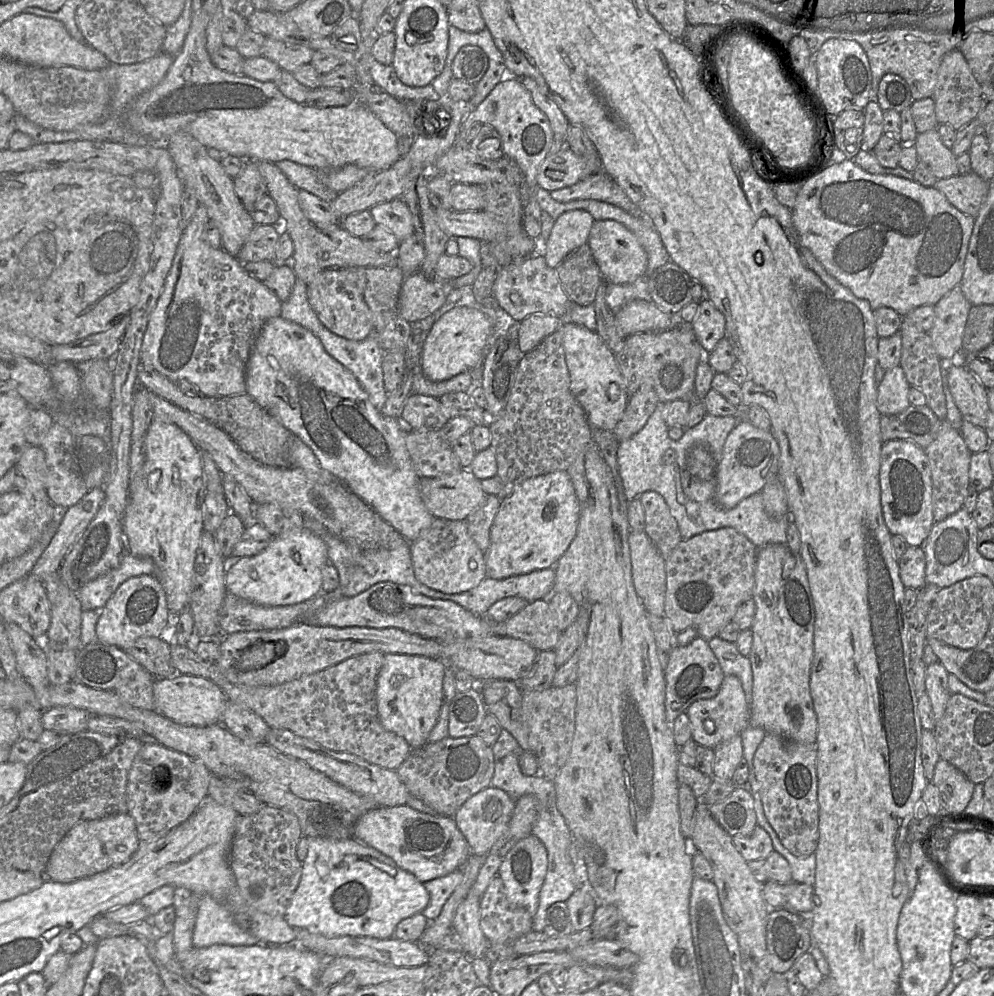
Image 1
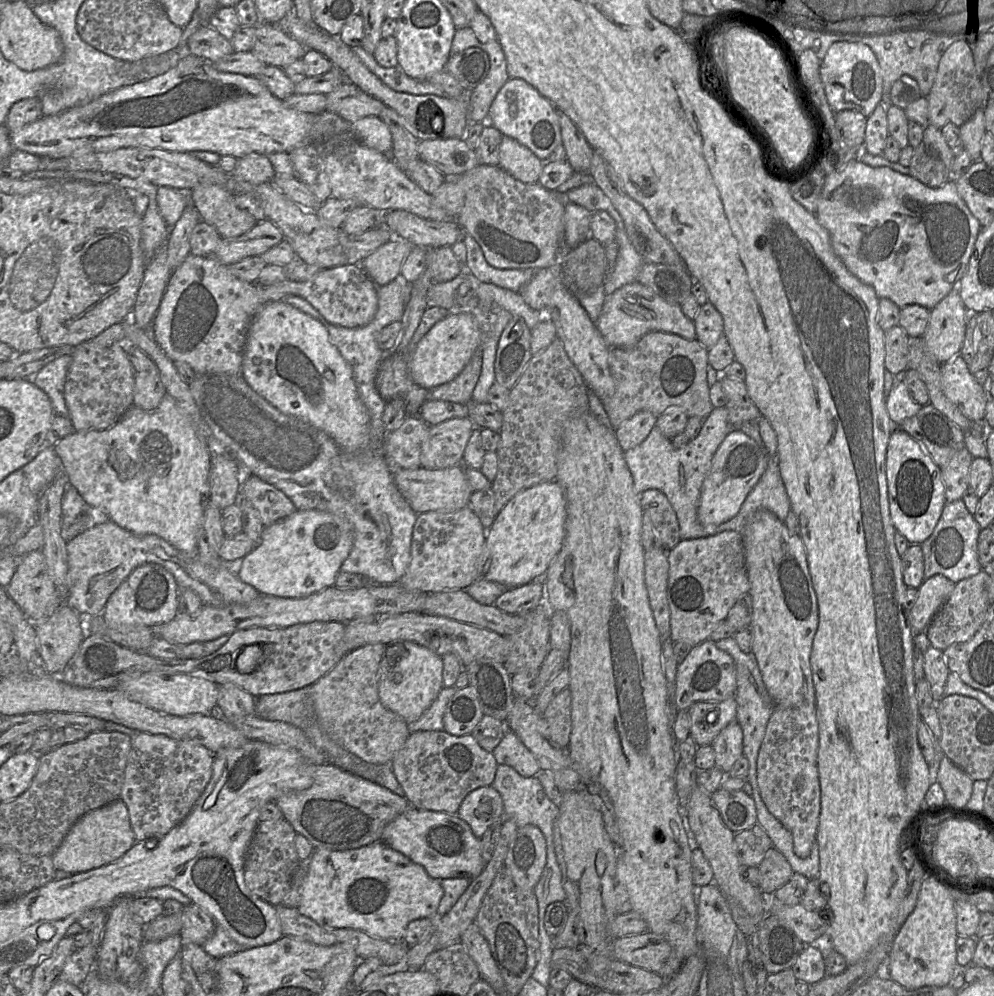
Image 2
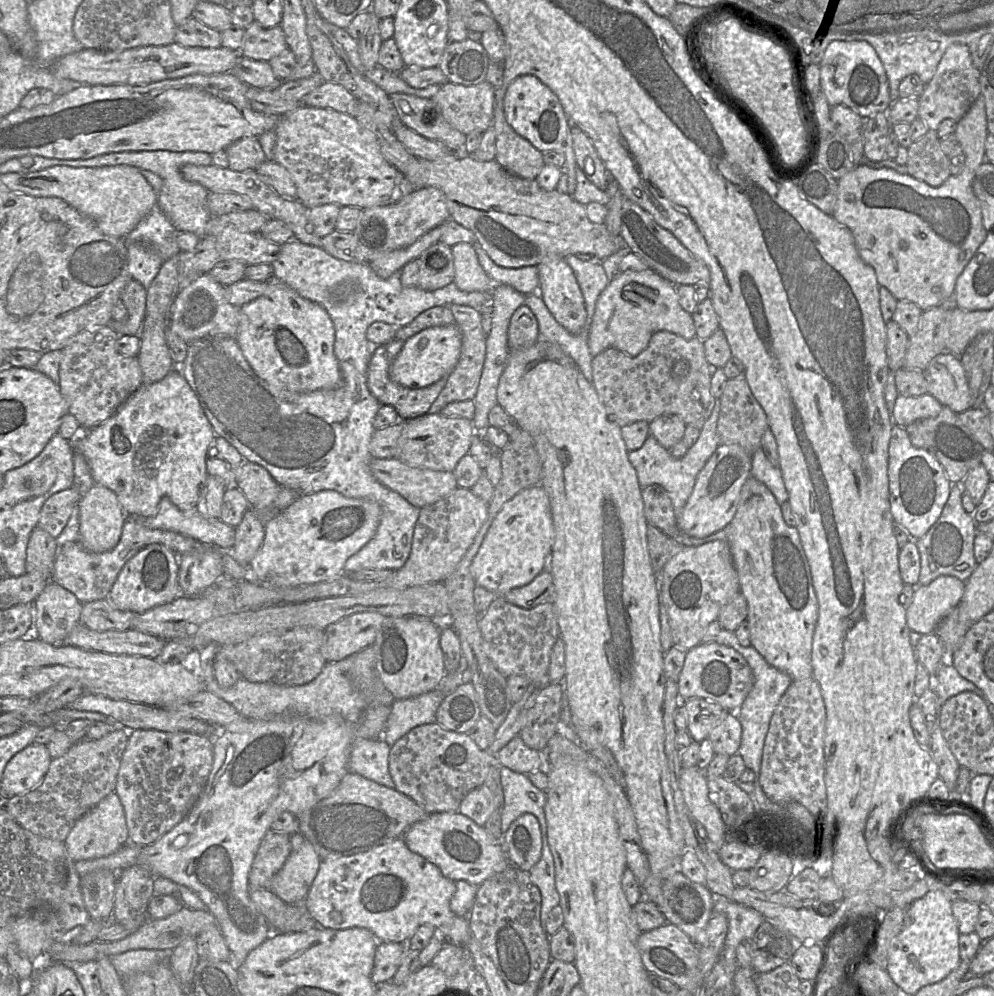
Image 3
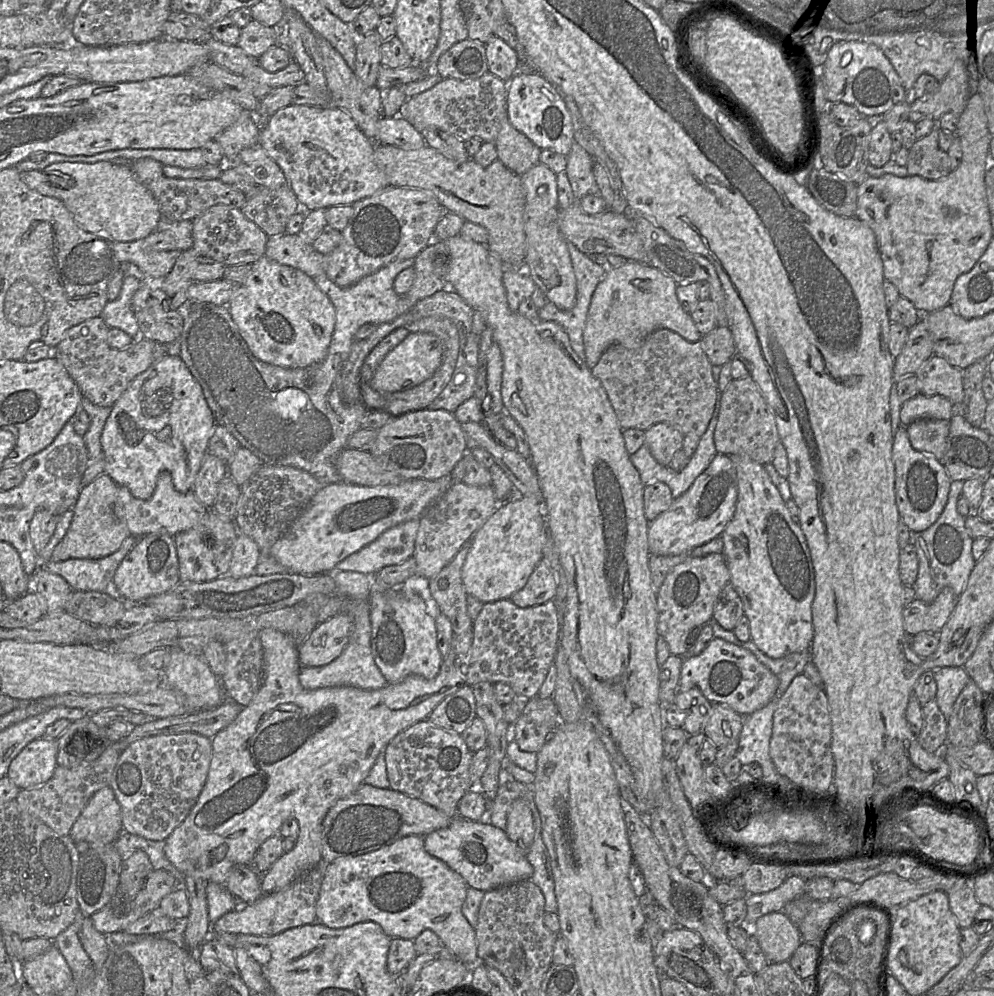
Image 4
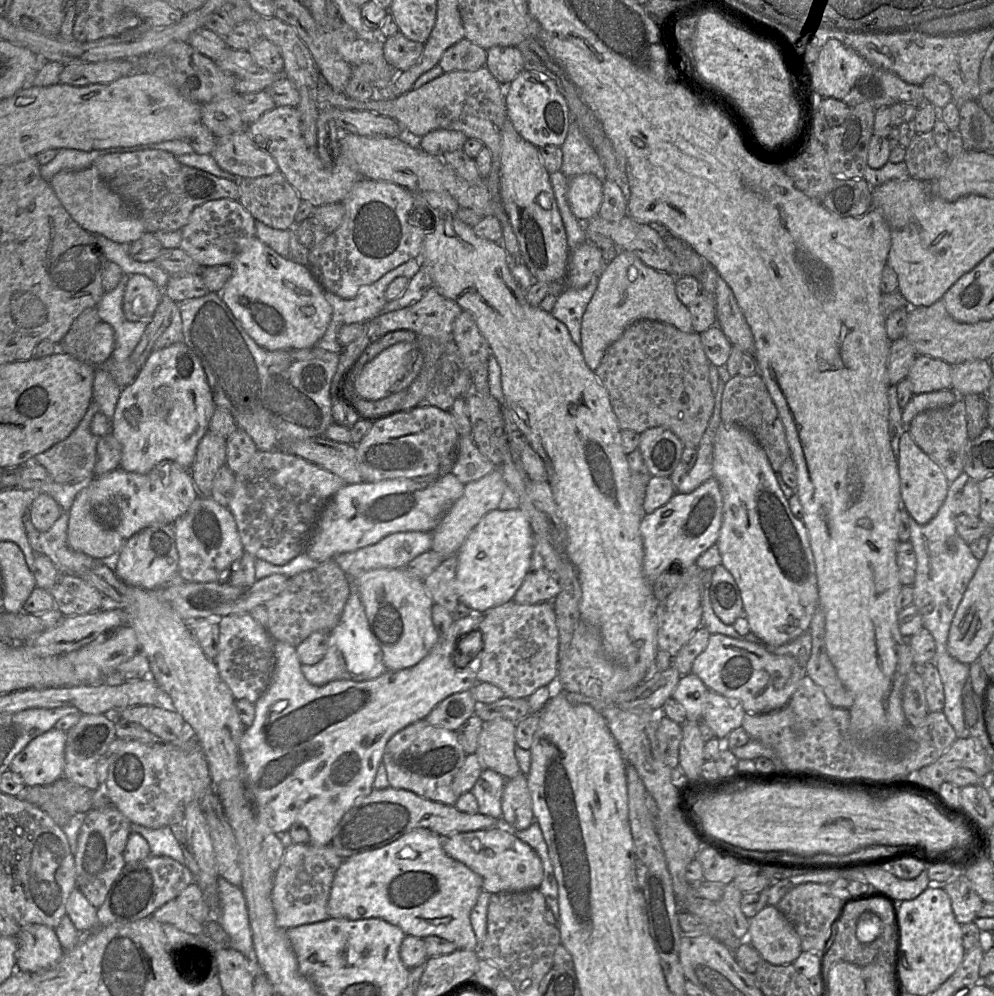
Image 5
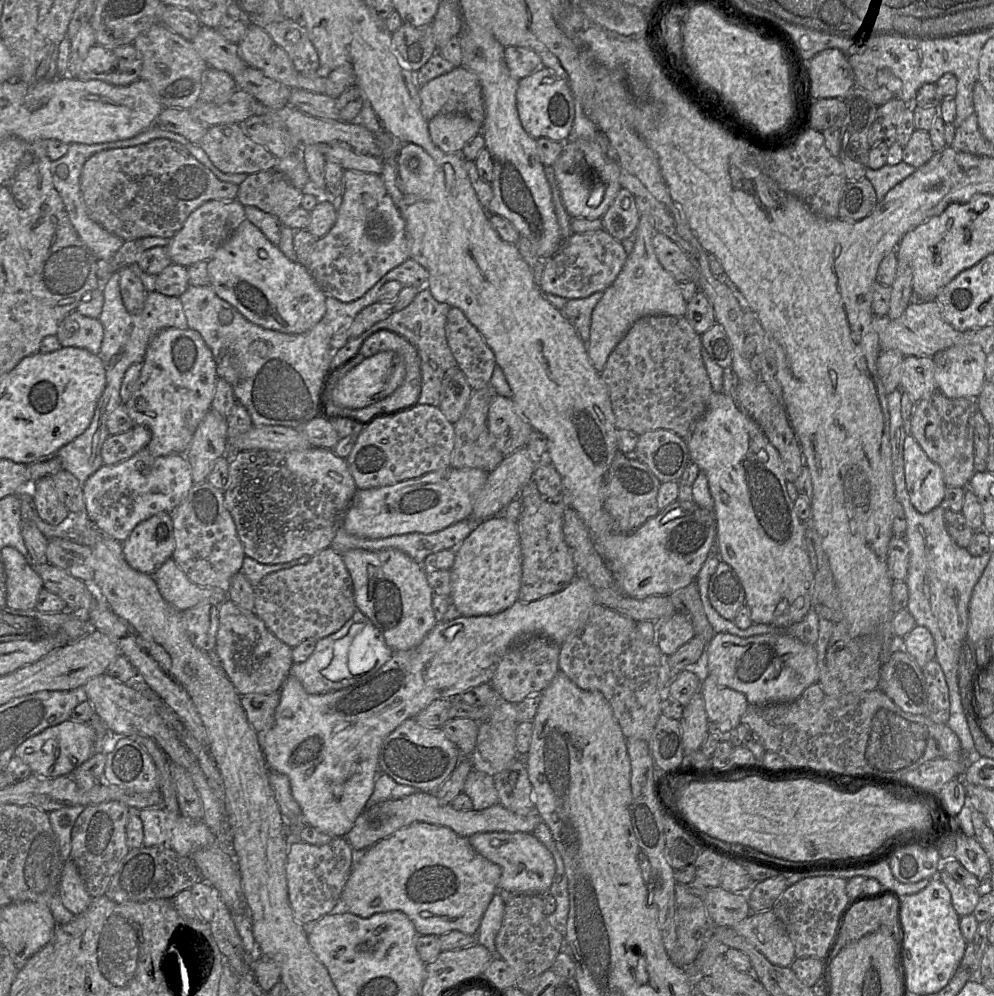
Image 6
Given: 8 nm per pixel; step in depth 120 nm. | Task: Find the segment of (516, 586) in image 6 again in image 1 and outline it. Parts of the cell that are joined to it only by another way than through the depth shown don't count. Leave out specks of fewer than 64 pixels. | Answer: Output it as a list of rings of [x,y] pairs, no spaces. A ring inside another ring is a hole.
[[[554,471],[524,480],[500,502],[490,529],[490,545],[484,554],[486,577],[505,579],[555,567],[576,535],[579,516],[580,503],[567,471]]]

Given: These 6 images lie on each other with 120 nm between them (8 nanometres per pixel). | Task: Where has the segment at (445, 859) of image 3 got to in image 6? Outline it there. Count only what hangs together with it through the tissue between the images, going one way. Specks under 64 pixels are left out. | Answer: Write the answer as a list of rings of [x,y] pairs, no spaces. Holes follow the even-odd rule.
[[[485,832],[468,838],[473,849],[501,868],[498,890],[510,893],[548,893],[555,876],[556,865],[551,852],[532,834],[525,832]]]

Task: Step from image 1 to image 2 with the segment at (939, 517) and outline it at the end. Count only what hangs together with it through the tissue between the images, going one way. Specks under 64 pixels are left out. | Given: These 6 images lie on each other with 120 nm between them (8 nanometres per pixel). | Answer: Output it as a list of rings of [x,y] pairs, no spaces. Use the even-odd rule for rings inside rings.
[[[964,447],[957,451],[946,465],[940,467],[946,503],[962,499],[968,489],[973,458],[969,450]]]

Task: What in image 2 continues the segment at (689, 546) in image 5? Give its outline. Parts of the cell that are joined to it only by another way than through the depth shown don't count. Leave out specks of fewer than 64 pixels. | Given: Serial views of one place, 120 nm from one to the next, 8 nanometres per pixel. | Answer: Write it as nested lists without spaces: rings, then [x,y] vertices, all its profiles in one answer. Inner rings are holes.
[[[731,430],[712,459],[700,493],[697,517],[702,525],[719,525],[733,518],[757,484],[768,464],[769,454],[741,430]]]

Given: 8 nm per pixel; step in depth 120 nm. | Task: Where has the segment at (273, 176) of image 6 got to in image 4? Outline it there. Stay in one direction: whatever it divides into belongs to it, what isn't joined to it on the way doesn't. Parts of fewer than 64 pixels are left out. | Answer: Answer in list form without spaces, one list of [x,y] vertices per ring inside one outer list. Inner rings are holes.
[[[283,186],[279,189],[259,187],[259,193],[248,198],[241,211],[248,220],[254,222],[265,234],[275,236],[285,233],[289,218],[300,211],[300,203],[290,186]]]

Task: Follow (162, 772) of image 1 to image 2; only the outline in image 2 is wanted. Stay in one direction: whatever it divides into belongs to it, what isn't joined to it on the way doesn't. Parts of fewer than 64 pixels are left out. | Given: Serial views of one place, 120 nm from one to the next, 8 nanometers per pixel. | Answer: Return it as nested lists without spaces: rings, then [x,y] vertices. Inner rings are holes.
[[[145,732],[131,737],[120,798],[127,806],[136,842],[157,844],[187,817],[212,778],[214,758],[209,749],[194,742]]]

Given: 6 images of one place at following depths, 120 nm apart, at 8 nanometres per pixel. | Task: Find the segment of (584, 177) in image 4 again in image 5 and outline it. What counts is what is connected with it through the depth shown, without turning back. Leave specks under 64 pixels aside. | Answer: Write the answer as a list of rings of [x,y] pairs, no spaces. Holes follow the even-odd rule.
[[[570,122],[566,139],[560,148],[563,154],[560,170],[568,180],[580,174],[593,174],[602,182],[606,179],[597,153],[575,122]]]

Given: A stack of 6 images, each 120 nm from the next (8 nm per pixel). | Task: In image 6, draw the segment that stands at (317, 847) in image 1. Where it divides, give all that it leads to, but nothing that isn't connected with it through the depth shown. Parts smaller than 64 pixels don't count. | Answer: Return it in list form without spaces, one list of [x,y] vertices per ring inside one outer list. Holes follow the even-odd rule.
[[[415,822],[398,830],[393,835],[375,843],[364,850],[364,852],[356,853],[356,861],[343,888],[341,898],[339,900],[339,908],[337,910],[346,910],[362,918],[368,918],[376,913],[398,910],[404,912],[410,918],[420,935],[432,934],[441,936],[452,930],[458,930],[468,935],[476,935],[483,915],[493,899],[493,896],[498,891],[500,877],[500,866],[492,863],[477,853],[469,843],[468,838],[457,835],[453,830],[445,826],[425,822]]]

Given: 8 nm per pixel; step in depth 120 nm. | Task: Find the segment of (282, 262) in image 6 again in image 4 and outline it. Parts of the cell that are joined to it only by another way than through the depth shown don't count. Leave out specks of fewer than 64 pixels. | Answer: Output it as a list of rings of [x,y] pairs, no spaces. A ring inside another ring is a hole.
[[[266,255],[253,262],[251,266],[248,277],[241,284],[240,289],[228,304],[230,315],[251,353],[263,362],[287,368],[307,367],[322,361],[328,353],[336,323],[336,310],[329,297],[320,290],[313,279],[307,274],[290,266],[279,264],[276,261],[269,259]]]

